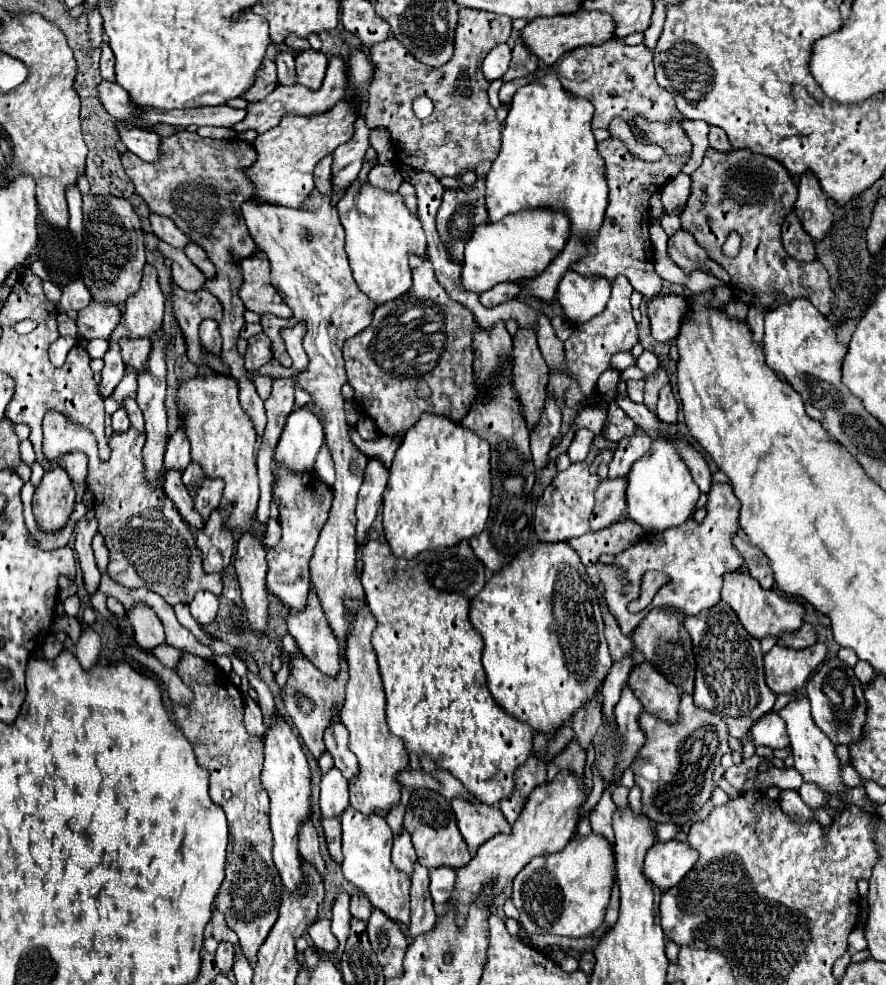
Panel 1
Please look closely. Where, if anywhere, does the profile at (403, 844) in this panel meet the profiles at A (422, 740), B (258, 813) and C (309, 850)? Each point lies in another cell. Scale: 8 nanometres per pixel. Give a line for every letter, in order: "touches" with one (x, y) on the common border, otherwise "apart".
A: apart
B: apart
C: apart

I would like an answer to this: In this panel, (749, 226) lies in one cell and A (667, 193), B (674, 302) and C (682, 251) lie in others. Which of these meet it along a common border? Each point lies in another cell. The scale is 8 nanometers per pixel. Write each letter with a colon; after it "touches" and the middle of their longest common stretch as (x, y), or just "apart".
A: touches (688, 196)
B: apart
C: touches (708, 254)

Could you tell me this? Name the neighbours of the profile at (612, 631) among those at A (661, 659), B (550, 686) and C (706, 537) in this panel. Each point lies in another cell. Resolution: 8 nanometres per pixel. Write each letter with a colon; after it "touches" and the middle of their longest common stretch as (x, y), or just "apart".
A: touches (632, 643)
B: touches (603, 630)
C: touches (616, 618)

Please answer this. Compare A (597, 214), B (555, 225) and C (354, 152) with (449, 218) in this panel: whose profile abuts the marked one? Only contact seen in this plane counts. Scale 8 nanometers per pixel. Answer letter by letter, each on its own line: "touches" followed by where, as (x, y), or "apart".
A: touches (485, 200)
B: touches (470, 237)
C: apart

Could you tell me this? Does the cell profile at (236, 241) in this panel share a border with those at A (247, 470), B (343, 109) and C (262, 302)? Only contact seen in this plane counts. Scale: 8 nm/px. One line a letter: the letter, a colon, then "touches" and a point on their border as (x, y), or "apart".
A: touches (242, 406)
B: touches (254, 162)
C: touches (239, 287)

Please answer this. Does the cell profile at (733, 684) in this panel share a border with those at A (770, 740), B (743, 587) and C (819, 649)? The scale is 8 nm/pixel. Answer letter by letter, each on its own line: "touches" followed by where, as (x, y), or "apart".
A: touches (756, 721)
B: touches (740, 621)
C: touches (765, 677)

